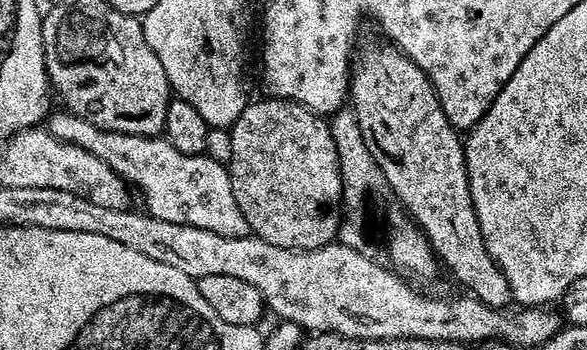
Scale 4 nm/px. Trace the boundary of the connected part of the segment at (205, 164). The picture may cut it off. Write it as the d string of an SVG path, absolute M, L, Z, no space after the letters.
M53 112L47 118L46 128L59 141L69 141L90 155L98 155L119 177L123 177L129 186L144 200L143 208L166 223L182 223L190 227L202 227L202 231L215 231L223 237L247 237L250 230L246 215L234 199L234 187L230 183L227 168L204 153L186 155L178 151L163 136L139 137L118 131L99 129L77 117L75 113Z

